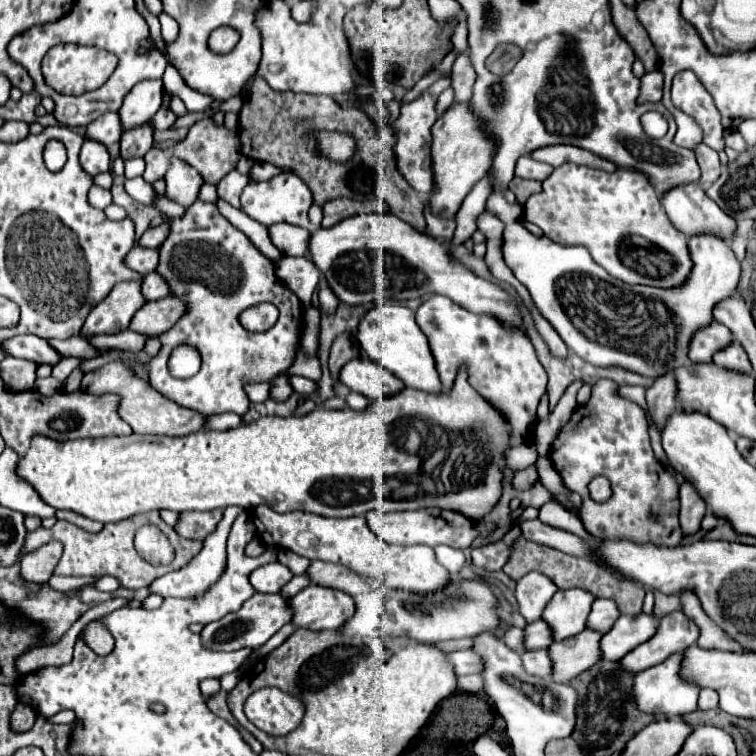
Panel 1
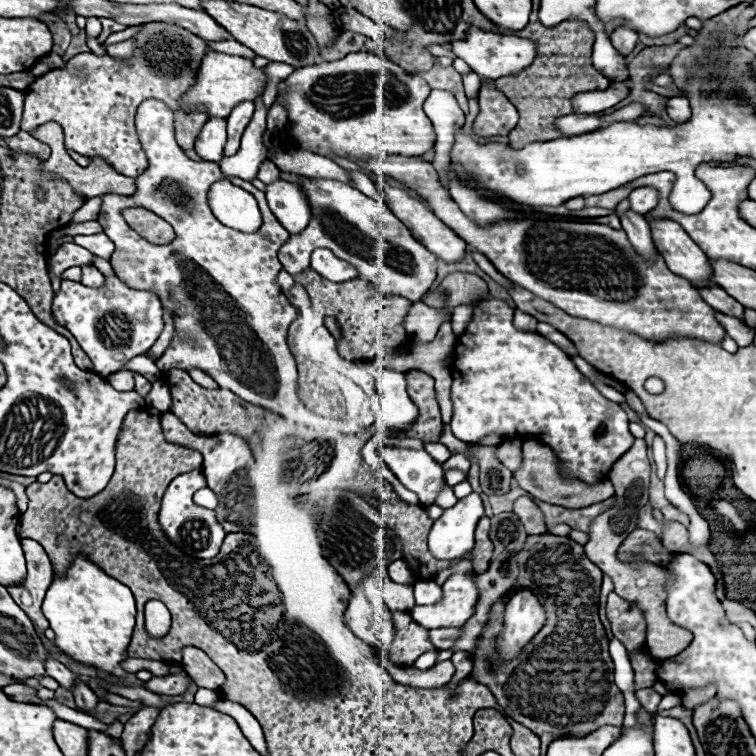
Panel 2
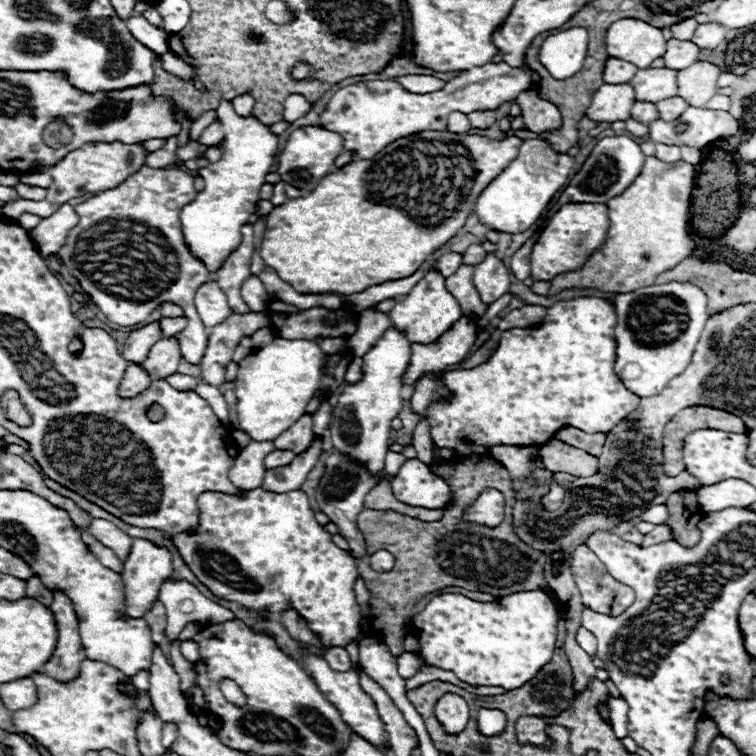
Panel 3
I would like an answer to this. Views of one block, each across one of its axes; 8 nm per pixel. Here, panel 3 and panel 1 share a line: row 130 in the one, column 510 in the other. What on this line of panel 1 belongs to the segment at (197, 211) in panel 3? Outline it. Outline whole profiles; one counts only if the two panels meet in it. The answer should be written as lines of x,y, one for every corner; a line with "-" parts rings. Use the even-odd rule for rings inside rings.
520,222
508,224
502,234
502,256
512,274
526,286
540,314
556,328
566,346
580,358
594,366
622,366
642,376
662,376
676,370
688,360
688,344
692,332
712,322
712,308
736,290
740,278
740,262
736,260
730,242
718,240
718,236
702,234
688,240
692,254
692,274
688,282
674,290
660,290
652,286
630,286
612,278
602,266
598,266
590,252
582,246
560,246
548,236
534,236

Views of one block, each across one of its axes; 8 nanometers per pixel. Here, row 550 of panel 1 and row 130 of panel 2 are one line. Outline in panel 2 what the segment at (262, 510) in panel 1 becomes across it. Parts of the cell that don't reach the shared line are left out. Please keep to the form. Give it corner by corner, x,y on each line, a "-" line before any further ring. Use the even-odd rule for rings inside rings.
356,52
334,62
320,62
314,66
298,68
288,78
288,92
282,100
288,106
288,118
292,124
292,144
290,148
302,148
326,158
374,158
382,154
404,154
420,156
434,148
436,134
426,118
422,104
430,94
430,86
418,74
402,70
398,64
390,62
384,54
376,52

